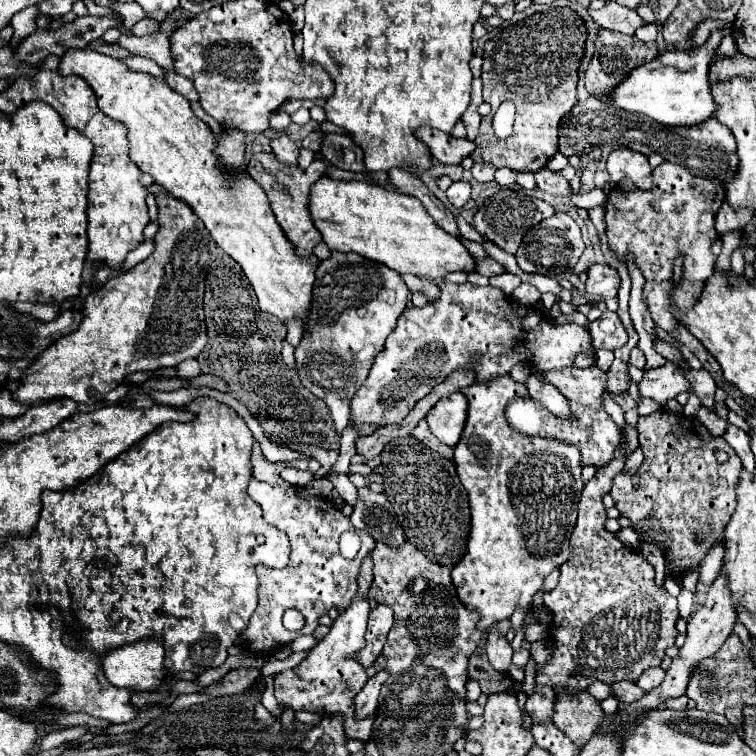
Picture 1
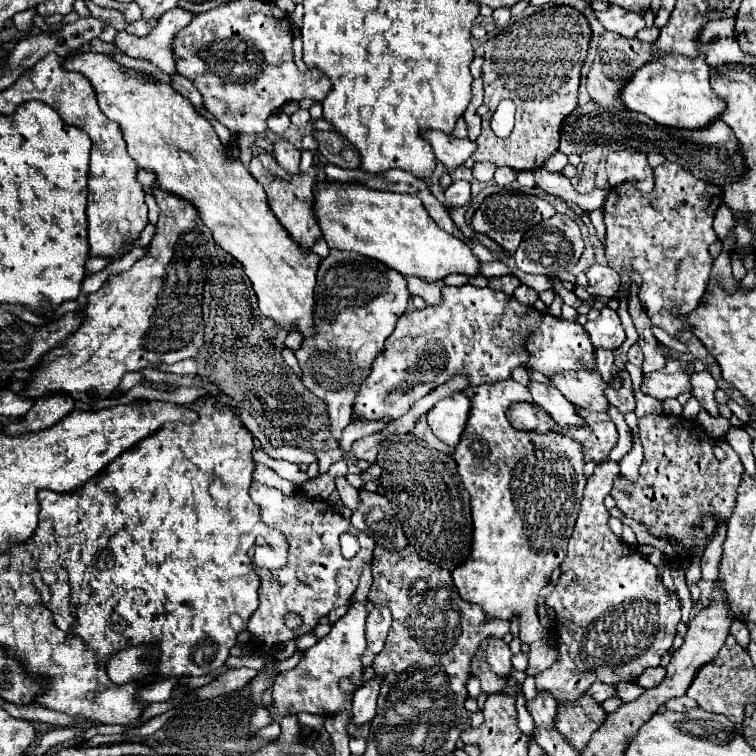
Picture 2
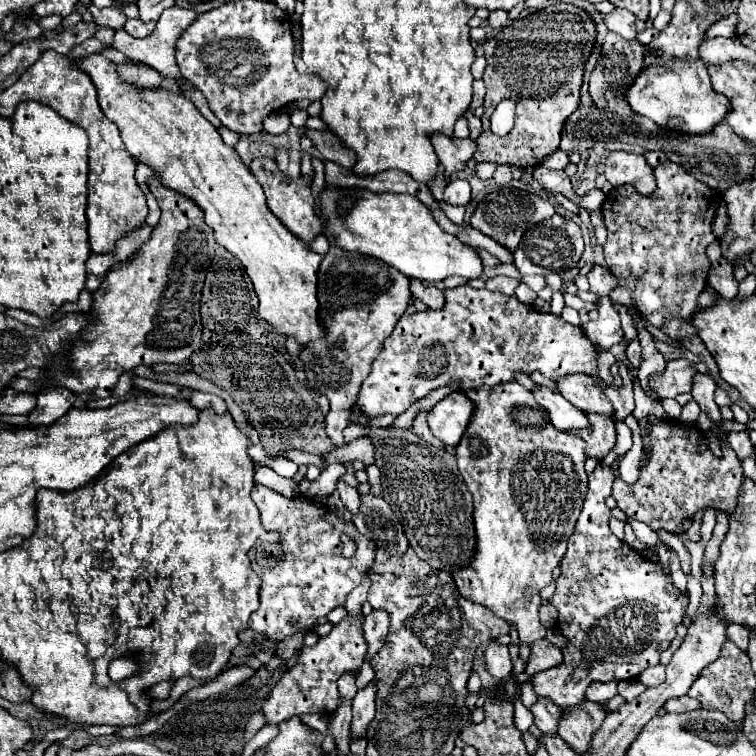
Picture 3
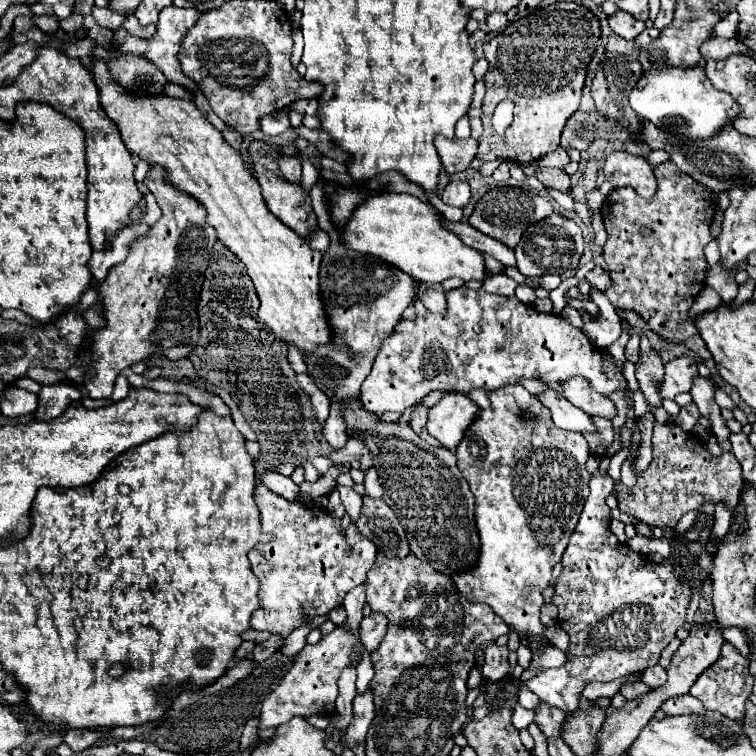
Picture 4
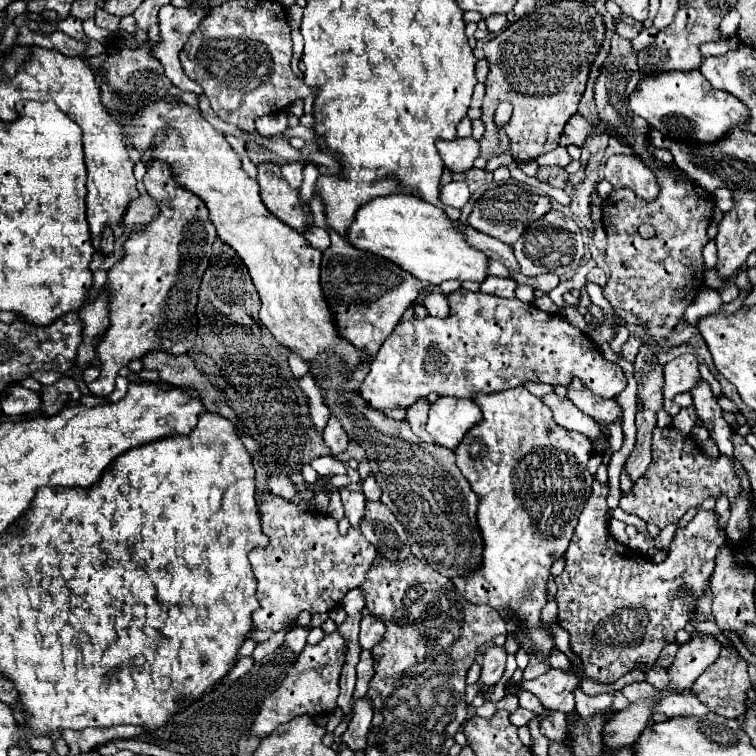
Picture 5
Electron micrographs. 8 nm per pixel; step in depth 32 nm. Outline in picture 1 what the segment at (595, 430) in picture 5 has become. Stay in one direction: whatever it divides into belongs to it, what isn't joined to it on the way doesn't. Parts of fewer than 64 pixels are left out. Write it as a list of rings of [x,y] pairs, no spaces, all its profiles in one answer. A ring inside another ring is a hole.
[[[534,374],[528,376],[526,380],[526,388],[528,388],[528,394],[538,400],[540,404],[544,404],[544,408],[548,408],[552,414],[560,416],[560,418],[568,418],[570,412],[568,412],[568,400],[558,392],[556,386],[536,378]]]

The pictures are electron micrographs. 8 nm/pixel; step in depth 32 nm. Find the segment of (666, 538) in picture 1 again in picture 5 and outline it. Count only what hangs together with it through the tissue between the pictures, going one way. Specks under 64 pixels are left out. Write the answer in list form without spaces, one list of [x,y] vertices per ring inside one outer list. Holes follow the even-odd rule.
[[[674,426],[654,428],[652,436],[652,462],[648,470],[636,480],[630,494],[622,492],[620,508],[628,514],[636,514],[648,524],[656,524],[664,528],[668,524],[676,524],[690,508],[700,508],[706,498],[728,496],[730,502],[740,494],[740,480],[734,472],[734,462],[728,456],[710,458],[704,454],[700,444],[696,444],[690,436],[680,434]]]

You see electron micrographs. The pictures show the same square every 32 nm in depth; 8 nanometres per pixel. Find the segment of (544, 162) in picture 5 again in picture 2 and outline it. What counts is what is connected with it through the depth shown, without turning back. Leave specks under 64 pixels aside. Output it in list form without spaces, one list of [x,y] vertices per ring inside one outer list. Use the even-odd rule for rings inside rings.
[[[556,152],[556,154],[552,154],[550,158],[548,158],[548,162],[544,164],[548,170],[552,170],[552,172],[560,172],[564,166],[568,164],[568,156],[564,156],[562,152]]]

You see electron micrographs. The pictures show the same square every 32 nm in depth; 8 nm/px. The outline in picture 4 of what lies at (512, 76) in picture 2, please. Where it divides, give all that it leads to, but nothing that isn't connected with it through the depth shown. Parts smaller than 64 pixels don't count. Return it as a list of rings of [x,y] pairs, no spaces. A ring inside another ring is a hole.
[[[554,2],[524,18],[518,18],[516,22],[510,22],[502,32],[498,32],[494,38],[484,42],[484,56],[490,66],[484,76],[484,84],[486,84],[486,96],[484,96],[484,104],[482,104],[484,132],[478,138],[480,146],[478,146],[476,158],[480,158],[480,160],[516,160],[516,164],[530,164],[530,162],[536,162],[538,158],[542,158],[544,154],[556,150],[560,146],[560,134],[562,134],[566,120],[580,106],[586,66],[596,50],[598,38],[600,38],[600,24],[590,10],[586,10],[584,6],[574,4],[574,2]],[[500,100],[512,100],[516,104],[512,128],[506,130],[504,138],[496,136],[492,130],[492,124],[490,124],[492,112]]]

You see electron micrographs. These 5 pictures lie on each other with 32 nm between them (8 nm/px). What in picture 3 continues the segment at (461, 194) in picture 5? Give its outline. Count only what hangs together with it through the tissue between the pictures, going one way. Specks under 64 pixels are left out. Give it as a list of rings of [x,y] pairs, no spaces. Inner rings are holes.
[[[452,180],[444,190],[444,202],[452,204],[452,206],[466,206],[470,202],[468,180]]]

